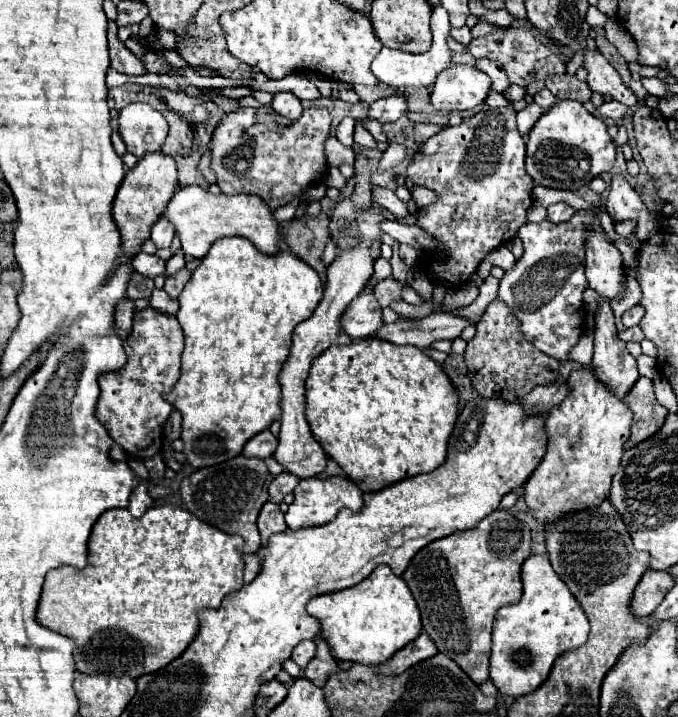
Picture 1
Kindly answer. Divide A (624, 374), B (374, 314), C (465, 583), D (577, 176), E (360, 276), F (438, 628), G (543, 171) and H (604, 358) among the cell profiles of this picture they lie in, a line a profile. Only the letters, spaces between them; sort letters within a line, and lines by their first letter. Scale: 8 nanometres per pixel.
A H
B
C F
D G
E

